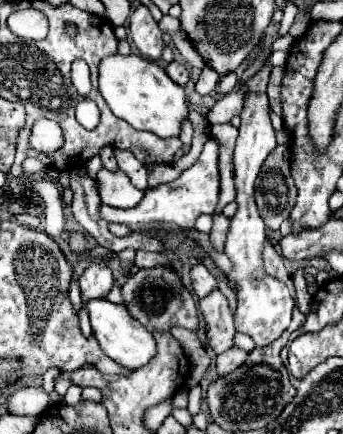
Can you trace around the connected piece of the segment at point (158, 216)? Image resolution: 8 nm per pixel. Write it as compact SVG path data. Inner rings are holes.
M208 140L204 144L200 158L188 170L184 170L176 180L154 186L154 188L146 188L142 202L134 208L120 210L120 208L100 204L100 218L106 220L108 224L126 224L136 232L140 232L140 230L146 232L160 224L178 226L182 230L194 230L196 218L202 214L212 214L214 206L218 202L218 166L216 166L216 162L218 162L218 146L214 140Z

